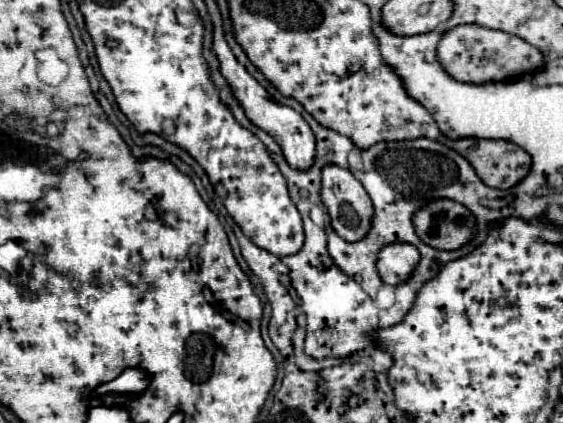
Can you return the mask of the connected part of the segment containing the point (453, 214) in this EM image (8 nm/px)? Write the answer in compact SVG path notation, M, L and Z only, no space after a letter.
M430 200L414 212L414 230L418 238L438 250L456 250L472 238L474 216L454 200Z

